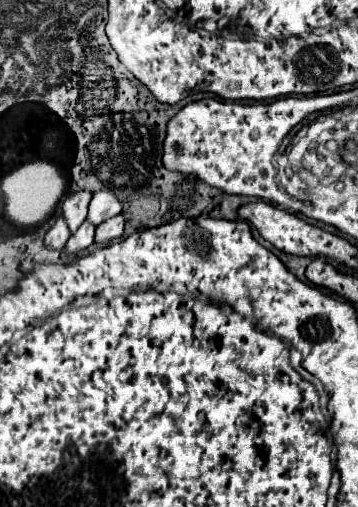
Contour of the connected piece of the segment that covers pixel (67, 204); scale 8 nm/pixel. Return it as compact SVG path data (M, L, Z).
M78 191L78 193L68 195L68 197L62 201L62 213L64 213L64 217L66 217L68 227L70 227L72 233L74 233L74 231L78 229L78 225L86 219L90 199L92 199L92 193L90 193L90 191Z

